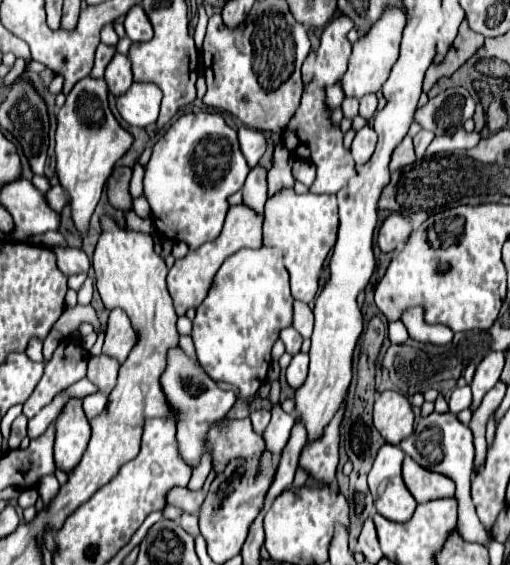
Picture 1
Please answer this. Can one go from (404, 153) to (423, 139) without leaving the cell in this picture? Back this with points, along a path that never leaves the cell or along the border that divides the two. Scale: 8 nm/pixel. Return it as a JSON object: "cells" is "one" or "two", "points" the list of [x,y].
{"cells":"two","points":[[412,137],[418,161]]}

